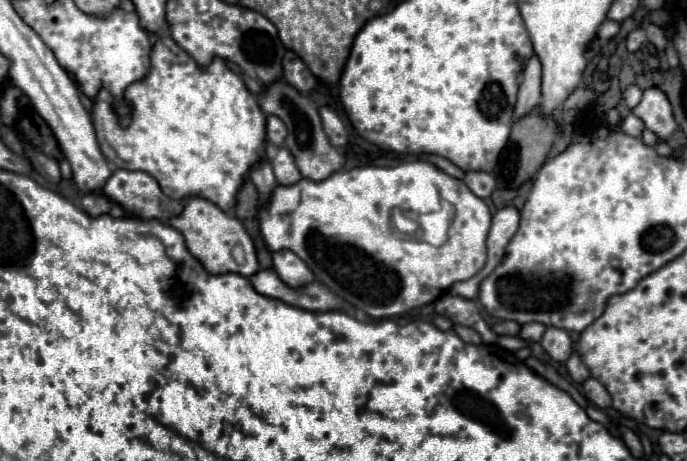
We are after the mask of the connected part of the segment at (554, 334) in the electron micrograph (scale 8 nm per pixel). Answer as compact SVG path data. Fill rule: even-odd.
M549 326L541 338L541 346L557 362L565 362L573 354L573 342L569 334L561 328Z

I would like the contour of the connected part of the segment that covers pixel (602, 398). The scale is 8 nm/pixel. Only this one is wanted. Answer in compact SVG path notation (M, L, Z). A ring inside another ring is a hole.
M587 378L585 382L583 382L583 394L585 394L585 398L591 402L591 404L595 404L595 406L599 406L599 408L609 408L611 406L611 396L609 396L609 392L603 388L603 384L599 382L599 380L595 380L595 378Z

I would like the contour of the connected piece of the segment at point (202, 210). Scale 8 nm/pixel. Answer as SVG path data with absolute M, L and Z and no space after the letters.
M187 198L183 214L177 218L171 218L169 224L183 234L187 250L205 266L207 272L211 274L235 272L245 278L251 278L259 270L255 246L245 226L235 216L225 214L213 202L205 198Z

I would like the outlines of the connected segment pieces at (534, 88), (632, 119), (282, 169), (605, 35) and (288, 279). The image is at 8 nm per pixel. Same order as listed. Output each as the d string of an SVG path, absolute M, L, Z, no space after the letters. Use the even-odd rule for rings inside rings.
M533 54L531 60L527 62L527 66L525 66L523 82L519 86L515 118L525 116L527 112L531 112L531 108L537 108L539 102L541 102L541 62Z
M629 114L623 122L621 122L621 130L629 136L641 136L641 132L645 130L645 124L641 118L637 118L635 114Z
M279 148L279 152L271 160L271 166L275 172L277 184L281 184L281 186L291 186L291 184L297 184L301 180L301 174L295 166L295 160L287 148Z
M605 20L605 22L599 26L597 36L599 36L601 40L609 40L609 38L613 38L617 32L619 32L619 24L613 22L613 20Z
M277 250L273 252L273 268L281 276L285 284L307 284L307 280L313 280L311 270L299 256L295 256L291 250Z

